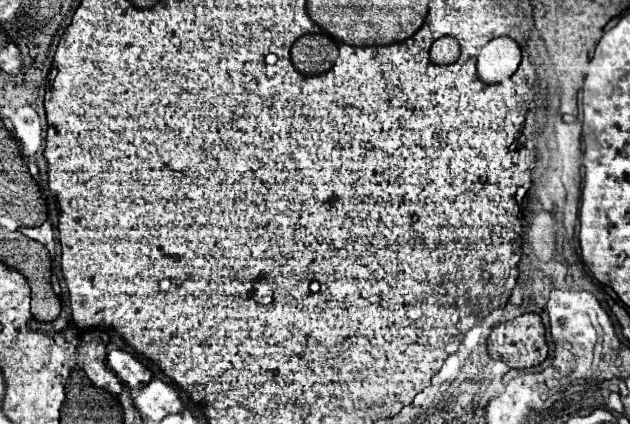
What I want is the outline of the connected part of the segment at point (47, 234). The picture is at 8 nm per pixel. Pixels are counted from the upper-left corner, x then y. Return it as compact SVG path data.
M48 220L42 226L26 228L26 236L32 238L32 240L42 242L46 248L54 248L54 232L52 232L52 224Z

